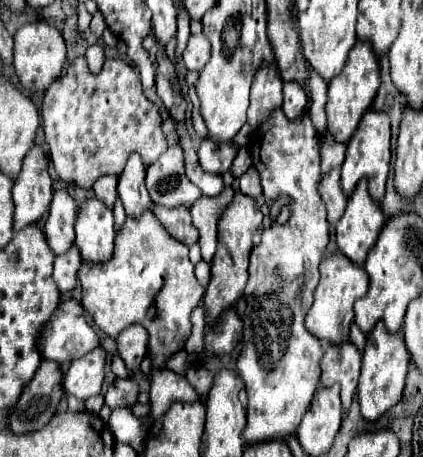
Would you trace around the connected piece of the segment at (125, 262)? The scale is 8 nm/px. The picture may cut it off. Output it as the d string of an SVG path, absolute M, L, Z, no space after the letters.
M126 218L124 228L116 232L112 260L98 266L82 264L78 280L82 286L82 306L102 332L116 338L130 324L146 328L148 358L154 370L164 370L168 358L184 350L192 334L190 316L200 304L204 288L196 280L188 246L172 238L158 218Z

